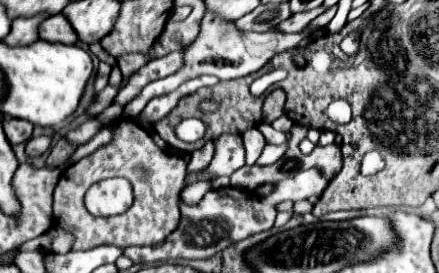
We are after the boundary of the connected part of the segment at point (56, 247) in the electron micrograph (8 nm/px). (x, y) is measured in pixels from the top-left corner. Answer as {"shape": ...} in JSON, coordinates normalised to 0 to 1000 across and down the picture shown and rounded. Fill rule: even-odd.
{"shape":[[[118,828],[118,842],[109,842],[118,864],[123,864],[123,886],[118,886],[118,916],[128,930],[150,930],[164,901],[164,864],[150,857],[146,842],[137,842],[137,828]]]}

